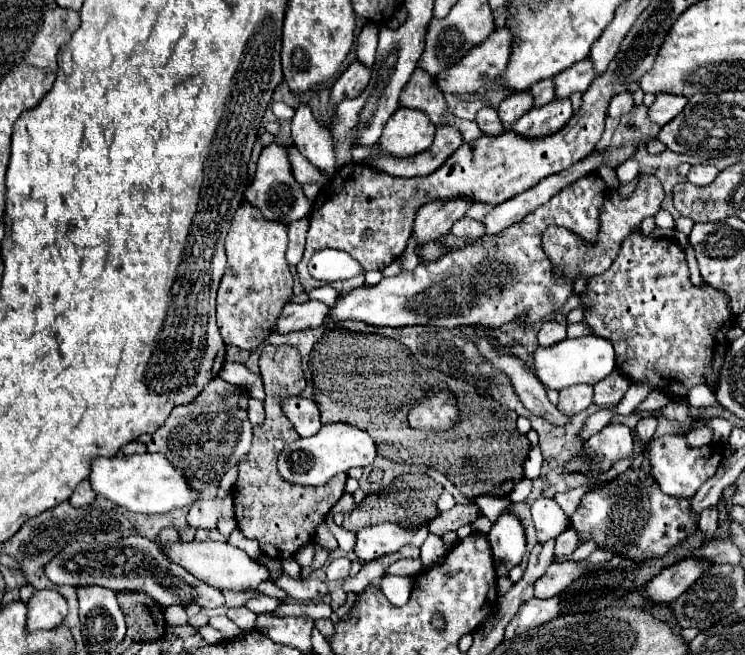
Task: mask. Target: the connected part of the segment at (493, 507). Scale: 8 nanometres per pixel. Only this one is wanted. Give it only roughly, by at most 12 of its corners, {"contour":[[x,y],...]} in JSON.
{"contour":[[478,496],[476,504],[492,522],[498,520],[510,500]]}

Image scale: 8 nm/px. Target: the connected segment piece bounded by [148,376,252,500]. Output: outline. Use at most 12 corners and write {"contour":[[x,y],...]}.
{"contour":[[218,376],[152,434],[204,498],[250,448],[238,388]]}

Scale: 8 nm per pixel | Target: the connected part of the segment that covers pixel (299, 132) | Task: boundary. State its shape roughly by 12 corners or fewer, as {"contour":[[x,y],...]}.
{"contour":[[306,104],[292,118],[292,140],[322,174],[336,172],[336,140]]}

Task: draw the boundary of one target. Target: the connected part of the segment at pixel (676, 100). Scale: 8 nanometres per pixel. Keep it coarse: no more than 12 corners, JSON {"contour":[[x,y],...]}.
{"contour":[[658,94],[650,120],[664,126],[686,106],[684,96]]}

